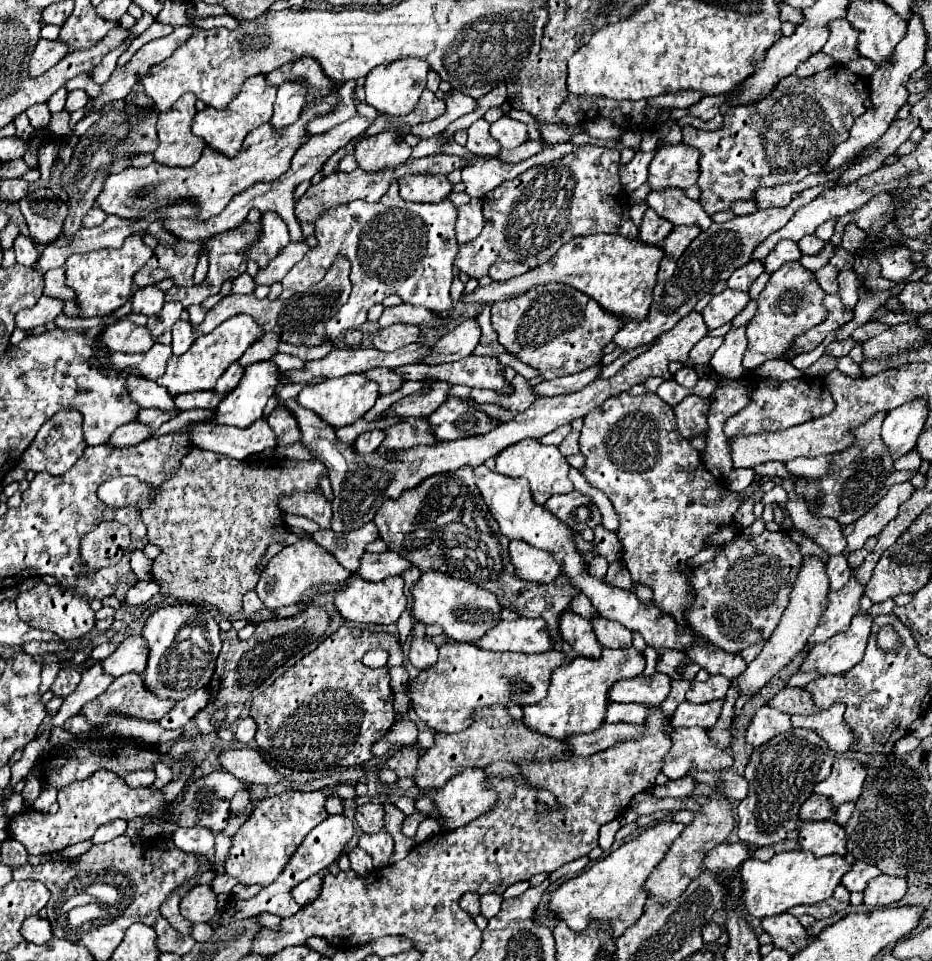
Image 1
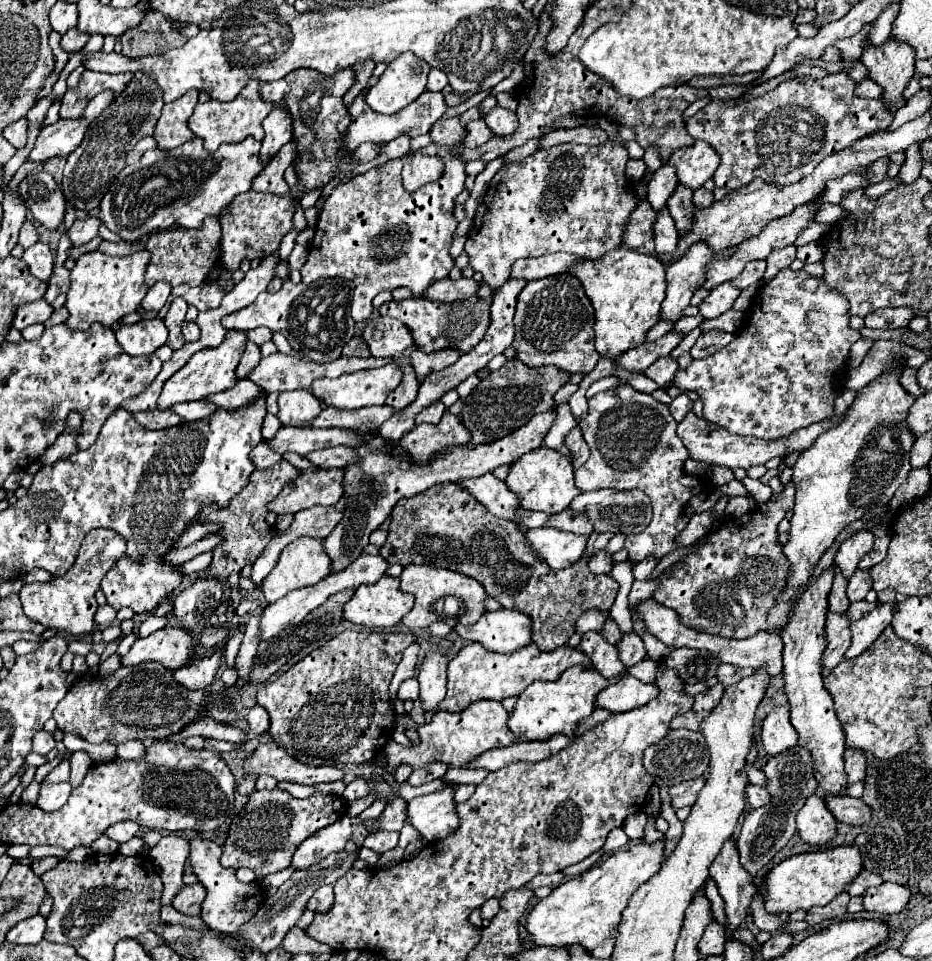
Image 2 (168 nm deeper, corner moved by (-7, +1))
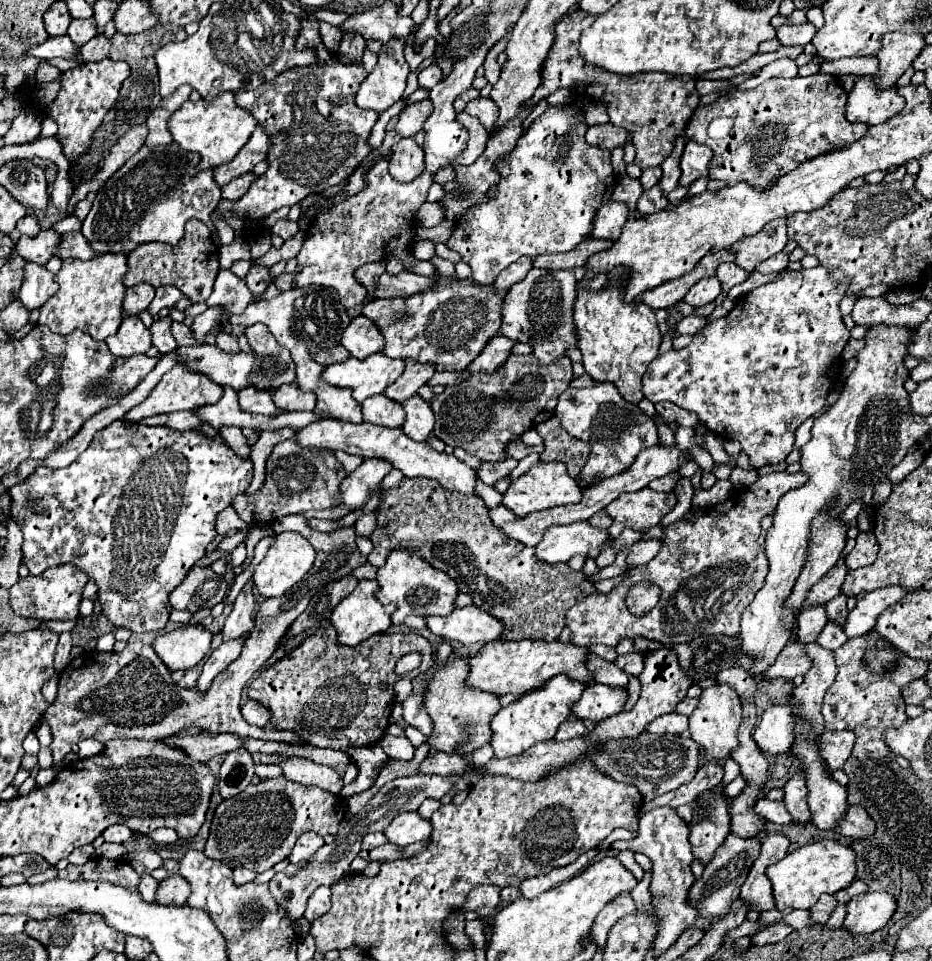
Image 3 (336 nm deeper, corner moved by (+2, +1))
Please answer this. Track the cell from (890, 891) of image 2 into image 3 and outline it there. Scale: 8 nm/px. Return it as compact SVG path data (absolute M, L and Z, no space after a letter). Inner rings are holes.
M865 893L853 897L847 905L847 915L843 921L843 929L851 935L869 935L885 927L885 923L895 913L897 903L889 893Z

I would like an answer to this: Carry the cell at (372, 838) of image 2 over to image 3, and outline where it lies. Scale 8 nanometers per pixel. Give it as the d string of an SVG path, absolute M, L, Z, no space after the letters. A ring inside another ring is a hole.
M369 833L363 837L363 849L375 849L379 845L385 845L385 835L383 833Z

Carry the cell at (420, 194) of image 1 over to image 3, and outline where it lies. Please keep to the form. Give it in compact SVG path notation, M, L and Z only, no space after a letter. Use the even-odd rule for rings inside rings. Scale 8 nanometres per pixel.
M403 137L389 159L389 173L397 181L413 181L423 169L423 149L413 137Z

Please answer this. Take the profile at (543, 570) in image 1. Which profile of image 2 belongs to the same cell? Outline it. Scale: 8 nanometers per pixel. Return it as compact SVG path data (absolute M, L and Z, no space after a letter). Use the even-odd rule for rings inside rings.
M538 527L526 531L526 543L538 555L540 561L546 561L552 571L570 567L578 557L582 557L588 537L560 531L554 527Z

